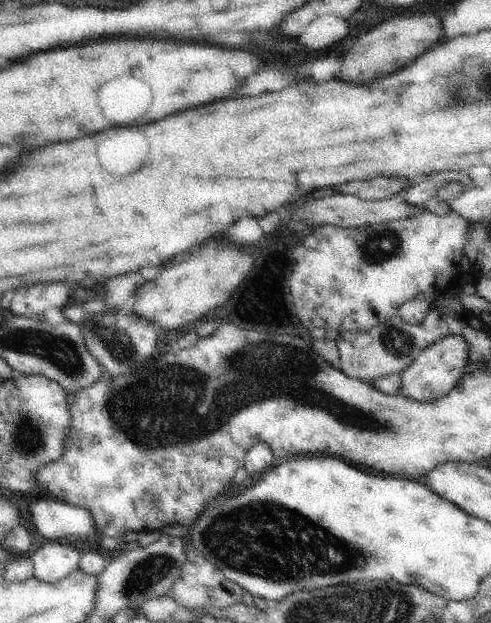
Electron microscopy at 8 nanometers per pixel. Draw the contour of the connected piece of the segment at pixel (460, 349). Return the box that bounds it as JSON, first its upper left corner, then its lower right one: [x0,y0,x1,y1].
[400,336,469,401]

